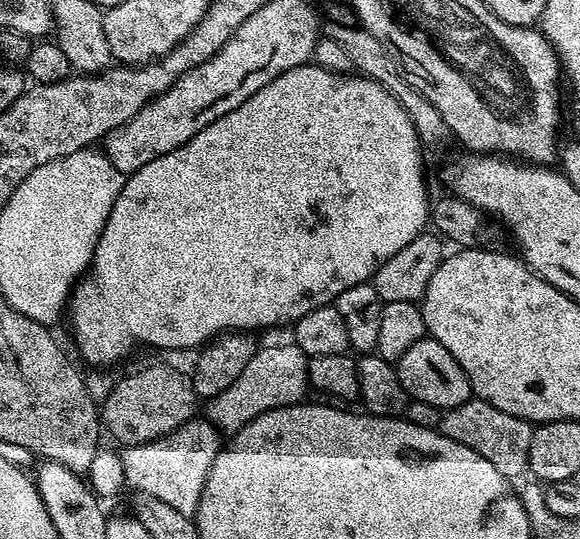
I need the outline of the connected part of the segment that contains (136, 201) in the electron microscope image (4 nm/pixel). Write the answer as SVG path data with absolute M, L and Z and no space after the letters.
M316 65L296 67L275 77L275 81L263 85L263 89L259 89L259 93L255 93L255 97L247 97L247 101L243 101L243 105L239 105L239 109L231 109L231 113L223 113L223 117L219 117L219 121L211 121L211 125L207 125L207 129L199 129L199 133L195 133L195 137L191 137L191 141L187 141L179 149L171 149L171 153L167 153L163 157L155 157L155 161L151 161L151 165L143 165L143 169L132 172L126 178L114 208L111 209L110 216L107 217L106 227L99 237L98 244L95 245L91 264L93 280L89 280L89 277L82 278L73 287L72 295L69 296L67 319L69 317L69 327L73 330L73 343L77 346L78 353L93 366L93 369L105 369L108 363L115 363L123 358L136 343L142 343L145 347L162 347L165 351L191 350L190 352L192 352L194 349L204 347L210 339L215 339L218 335L230 331L253 333L256 332L256 327L277 327L280 323L292 325L298 323L307 313L311 313L311 309L336 304L339 293L343 293L343 289L351 289L351 285L370 282L373 274L383 265L383 261L395 257L395 253L399 253L399 249L404 249L410 241L415 241L415 237L419 237L426 230L427 224L430 222L431 198L429 199L428 193L425 192L425 167L421 164L421 154L423 154L423 148L415 133L415 125L411 121L411 117L407 117L403 105L399 105L397 98L387 89L383 89L383 85L379 85L374 79L367 79L360 73L341 74L328 71L327 68Z

